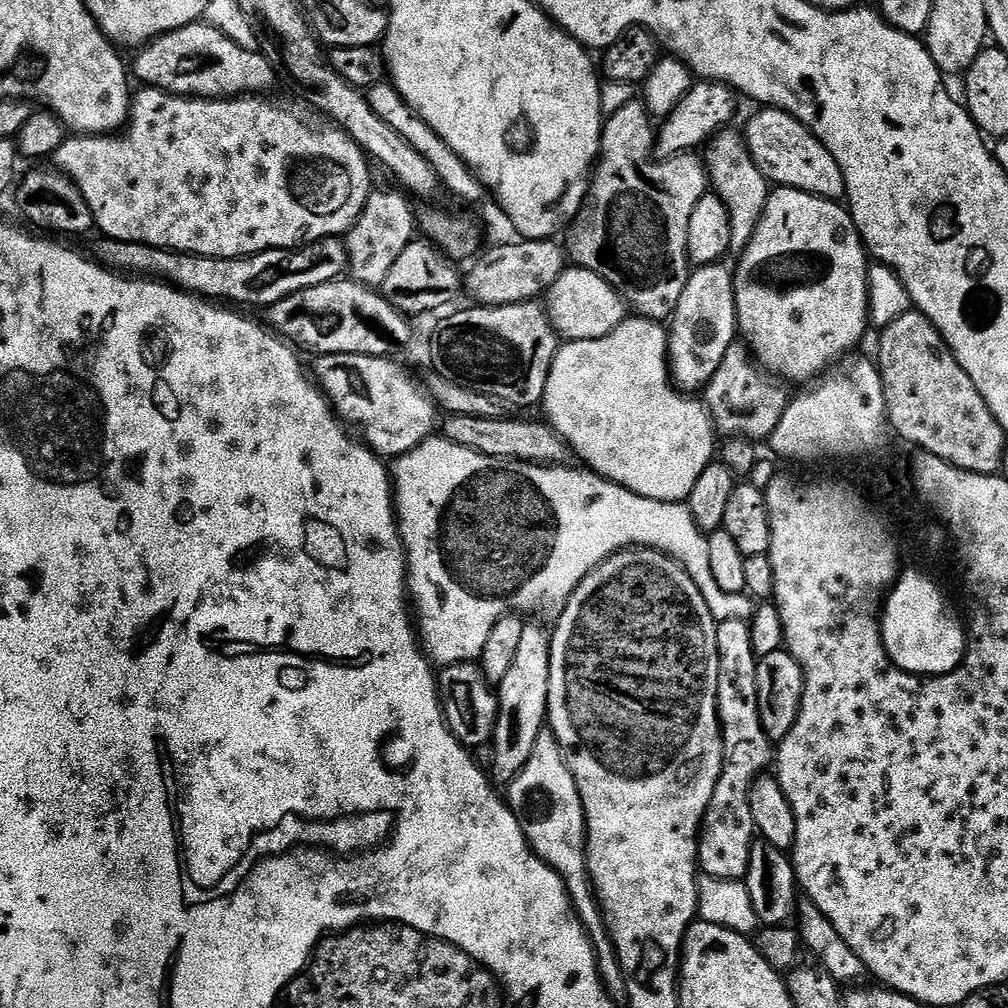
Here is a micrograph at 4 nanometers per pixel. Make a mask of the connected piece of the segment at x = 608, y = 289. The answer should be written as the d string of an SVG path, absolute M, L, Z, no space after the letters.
M579 266L565 267L564 273L554 282L554 286L548 289L547 299L552 299L550 303L550 315L555 323L557 333L565 341L573 340L597 340L603 336L608 336L626 319L626 300L623 295L608 282L606 278L598 275L594 270L586 270Z

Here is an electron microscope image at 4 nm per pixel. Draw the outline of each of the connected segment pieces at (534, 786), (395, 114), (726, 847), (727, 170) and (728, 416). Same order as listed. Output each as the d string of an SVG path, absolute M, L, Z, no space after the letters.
M541 735L540 741L536 743L536 753L530 758L528 765L507 785L506 800L519 817L533 850L559 873L564 885L568 887L568 896L576 909L576 915L587 928L592 945L596 948L603 983L614 996L623 995L626 990L626 976L622 971L612 935L608 931L606 917L594 891L592 878L588 874L584 803L574 774L568 769L565 749L561 748L551 735Z
M391 82L370 86L366 89L366 95L374 114L378 114L378 118L382 118L382 122L387 122L394 130L398 130L398 134L402 134L402 138L406 138L406 142L410 142L410 146L414 146L414 150L418 150L418 154L422 154L422 158L426 158L426 162L430 162L430 166L434 166L434 170L440 176L440 183L446 190L448 188L468 202L480 202L484 196L486 197L488 192L486 187L476 173L468 167L468 163L460 158L405 102L402 94Z
M742 620L719 621L718 650L720 651L720 725L724 730L724 772L720 775L714 798L708 807L707 815L704 816L704 826L700 833L699 867L705 877L713 880L743 881L753 867L752 839L757 839L758 836L754 789L758 777L773 767L774 741L768 736L764 728L764 719L760 717L757 708L760 703L760 692L756 689L758 657L752 650L752 633L749 625Z
M733 130L717 132L707 149L706 167L710 173L710 184L715 195L722 198L730 214L730 238L732 248L743 250L754 238L758 230L758 222L764 213L764 207L770 195L770 181L760 173L758 166L752 161L748 149L748 141Z
M737 342L728 347L722 366L706 389L713 421L721 433L743 434L757 442L767 441L774 434L778 422L782 422L782 414L788 408L790 395L783 388L783 383L771 384L763 374L747 343Z

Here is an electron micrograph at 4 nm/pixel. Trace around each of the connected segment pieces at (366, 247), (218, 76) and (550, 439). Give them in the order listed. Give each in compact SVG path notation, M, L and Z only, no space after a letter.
M373 191L368 197L364 213L346 234L350 276L359 284L383 285L386 274L390 274L390 266L398 262L398 254L402 254L402 250L406 250L406 246L417 235L418 216L412 213L412 204L407 200L409 197L400 192Z
M207 22L187 24L149 40L139 49L130 68L144 86L155 86L175 96L235 98L241 94L264 94L276 80L272 64L260 50L251 52L226 38L222 30Z
M455 414L443 421L442 432L447 439L458 446L466 446L470 450L478 450L487 456L497 456L503 460L526 460L530 464L560 466L570 456L568 441L556 433L555 428L547 422L539 424L536 420L511 420L505 418L478 418L477 416L457 416Z

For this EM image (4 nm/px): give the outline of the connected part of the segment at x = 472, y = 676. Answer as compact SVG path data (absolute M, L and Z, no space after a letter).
M479 663L447 665L439 673L438 691L444 706L444 717L448 720L450 730L460 739L465 748L477 750L476 748L482 747L483 744L493 743L496 723L500 717L500 701Z

